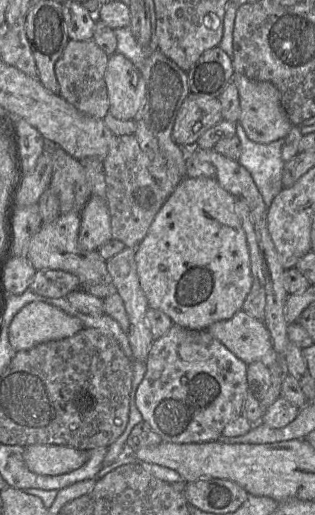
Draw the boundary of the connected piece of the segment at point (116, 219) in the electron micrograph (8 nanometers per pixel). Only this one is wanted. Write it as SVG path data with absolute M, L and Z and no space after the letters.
M113 135L107 156L102 161L106 183L105 199L111 217L111 235L126 247L136 248L143 240L156 214L167 199L148 169L148 158L141 150L135 135Z

